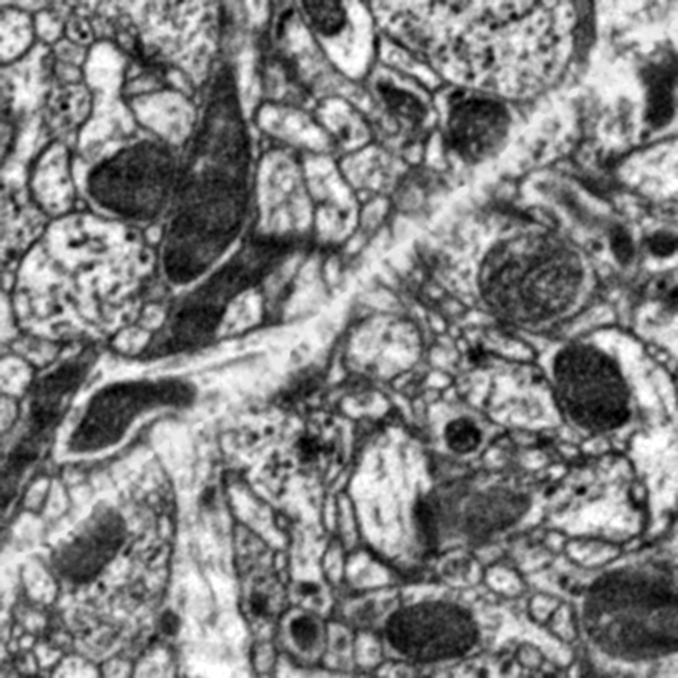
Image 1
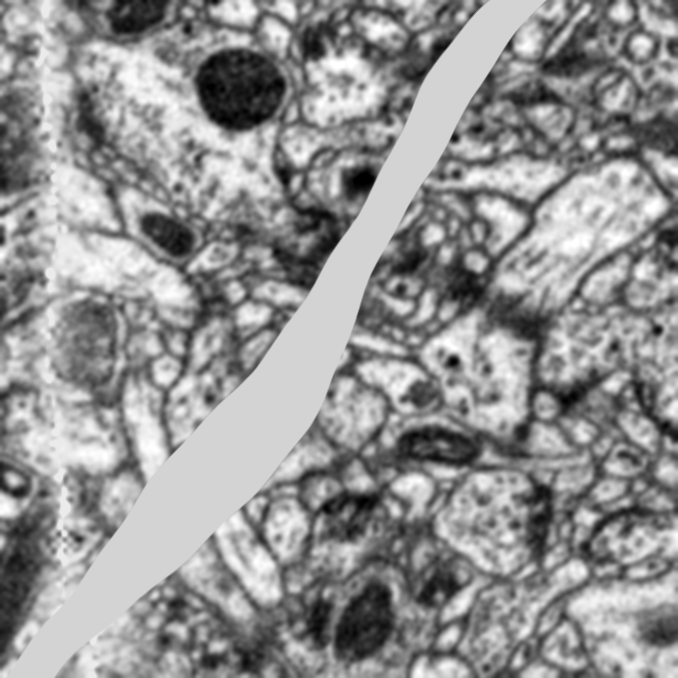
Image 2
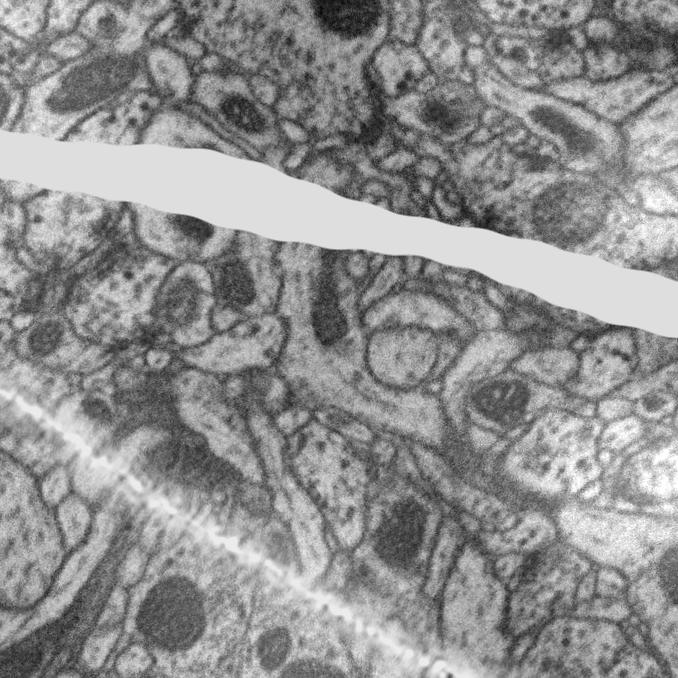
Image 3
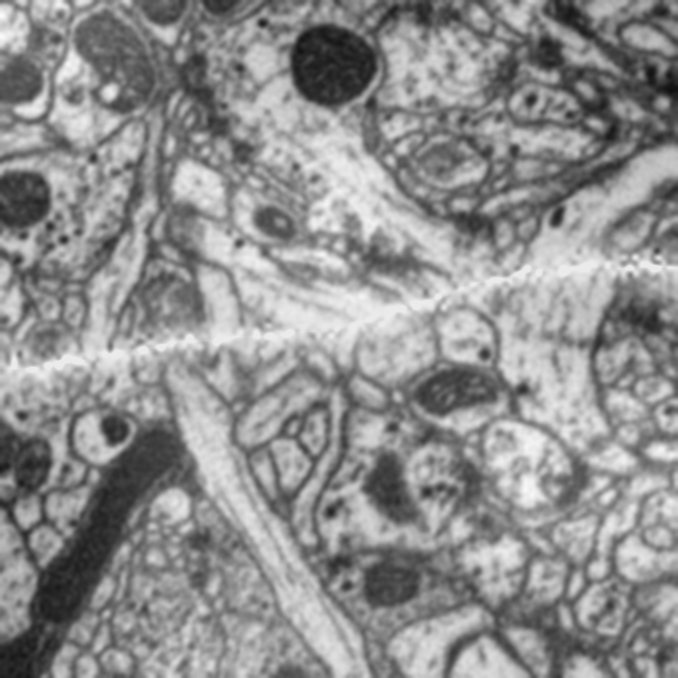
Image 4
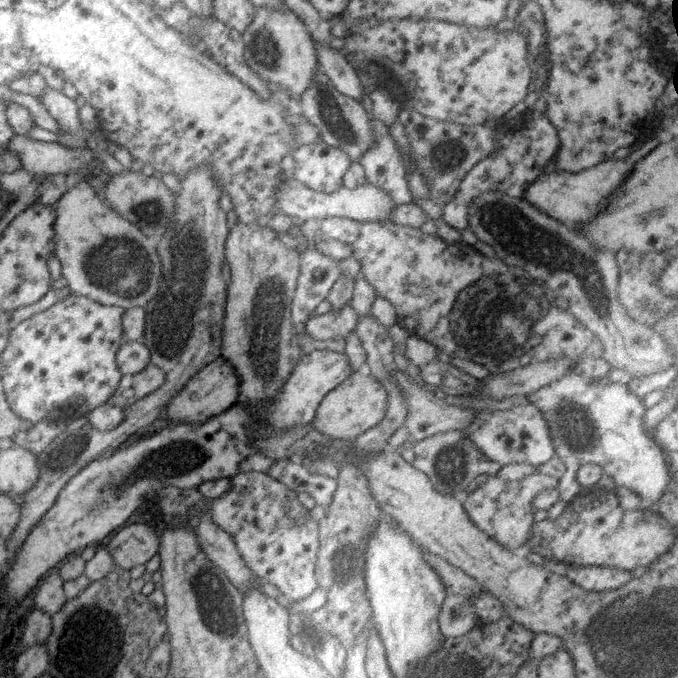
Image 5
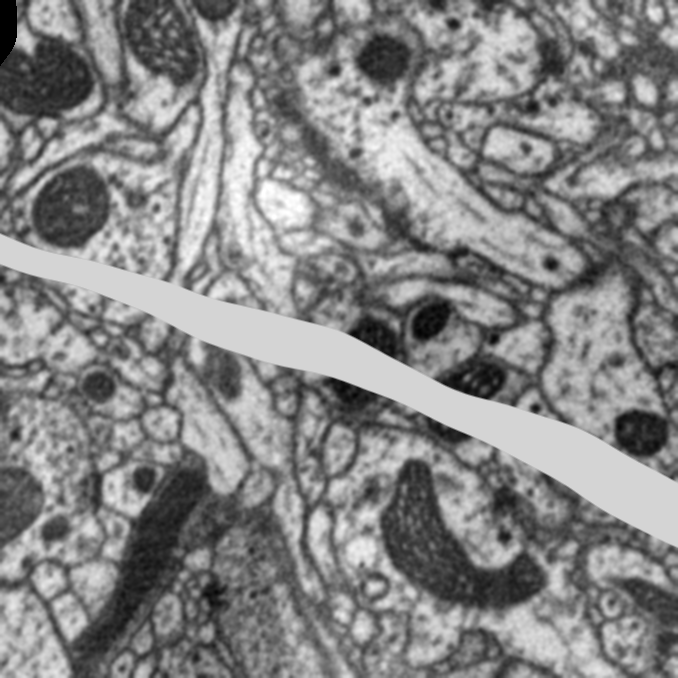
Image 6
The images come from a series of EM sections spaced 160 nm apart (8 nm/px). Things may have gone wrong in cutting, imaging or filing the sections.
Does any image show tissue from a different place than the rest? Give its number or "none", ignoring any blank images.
none

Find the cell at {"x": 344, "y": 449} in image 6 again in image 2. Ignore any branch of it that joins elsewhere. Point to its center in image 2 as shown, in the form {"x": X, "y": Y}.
{"x": 286, "y": 527}

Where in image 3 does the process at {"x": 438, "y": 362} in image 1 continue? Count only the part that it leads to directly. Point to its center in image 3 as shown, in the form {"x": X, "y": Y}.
{"x": 555, "y": 367}

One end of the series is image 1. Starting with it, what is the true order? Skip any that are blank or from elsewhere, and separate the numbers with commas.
1, 5, 3, 2, 4, 6

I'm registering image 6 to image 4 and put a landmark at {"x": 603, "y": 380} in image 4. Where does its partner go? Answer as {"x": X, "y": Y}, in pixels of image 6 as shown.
{"x": 642, "y": 368}

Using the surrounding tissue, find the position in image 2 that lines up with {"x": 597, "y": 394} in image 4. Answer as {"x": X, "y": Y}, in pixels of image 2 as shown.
{"x": 551, "y": 437}

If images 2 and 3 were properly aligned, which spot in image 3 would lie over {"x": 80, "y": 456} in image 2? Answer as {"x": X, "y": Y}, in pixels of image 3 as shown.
{"x": 181, "y": 413}

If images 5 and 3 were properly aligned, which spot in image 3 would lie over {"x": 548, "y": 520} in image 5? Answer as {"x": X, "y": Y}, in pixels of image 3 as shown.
{"x": 609, "y": 456}

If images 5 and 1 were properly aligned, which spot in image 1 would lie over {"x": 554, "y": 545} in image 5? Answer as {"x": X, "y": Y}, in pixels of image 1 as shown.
{"x": 559, "y": 510}

